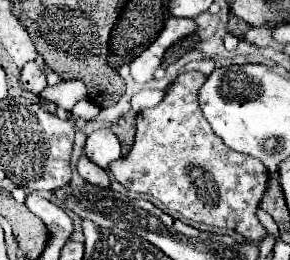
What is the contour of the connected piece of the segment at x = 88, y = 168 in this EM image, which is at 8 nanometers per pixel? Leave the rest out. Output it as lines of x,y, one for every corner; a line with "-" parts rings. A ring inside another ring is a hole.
85,155
79,159
77,169
79,169
81,177
83,177
87,183
91,183
91,185
95,185
95,187
101,187
101,189
111,189
111,181
109,181
109,177
107,177
107,171
99,169
99,167
97,167
95,163
91,163

